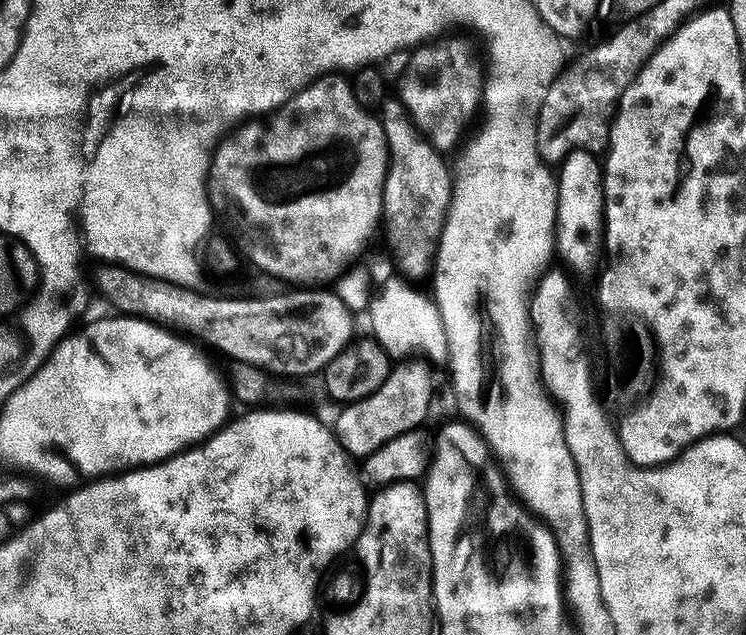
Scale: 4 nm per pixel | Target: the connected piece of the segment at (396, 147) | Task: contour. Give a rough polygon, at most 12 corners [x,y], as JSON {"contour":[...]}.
{"contour":[[398,98],[382,228],[399,275],[431,273],[453,173]]}

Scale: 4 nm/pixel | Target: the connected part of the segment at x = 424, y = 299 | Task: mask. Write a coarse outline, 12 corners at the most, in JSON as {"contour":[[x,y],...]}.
{"contour":[[379,285],[366,317],[389,358],[448,359],[435,299]]}

